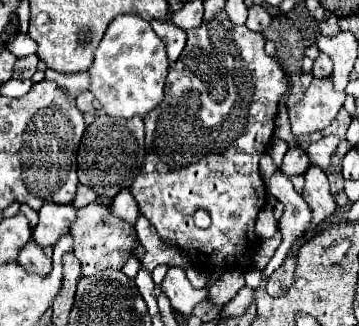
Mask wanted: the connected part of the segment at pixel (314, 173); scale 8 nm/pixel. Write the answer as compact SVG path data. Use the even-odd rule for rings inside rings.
M313 165L305 171L305 187L303 187L303 199L313 209L311 225L319 227L329 215L335 213L335 201L329 193L329 181L321 167Z

